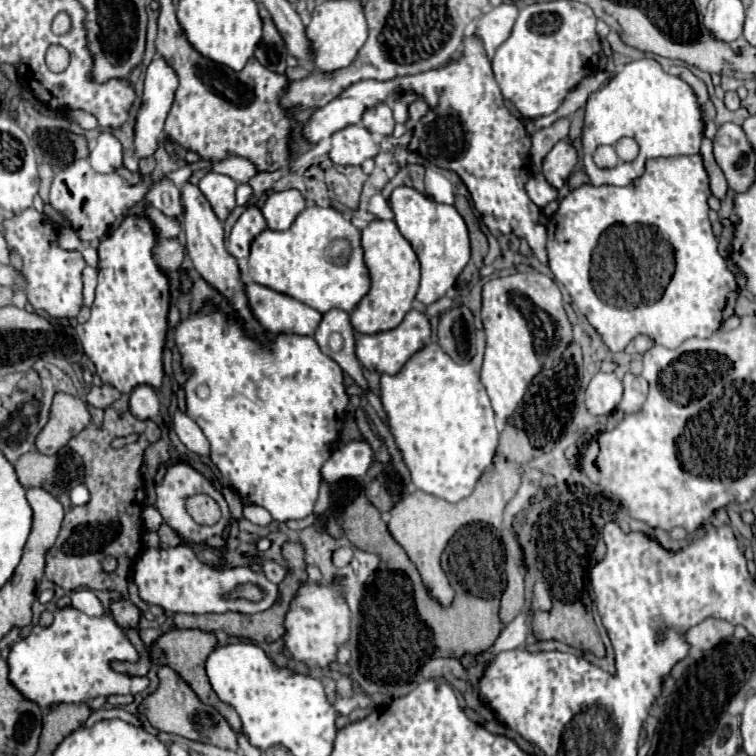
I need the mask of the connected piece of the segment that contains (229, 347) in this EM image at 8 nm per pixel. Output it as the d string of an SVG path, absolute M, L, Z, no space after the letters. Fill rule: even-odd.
M206 304L194 318L180 322L174 334L182 354L182 368L190 372L186 382L186 414L208 438L212 448L210 458L218 466L222 480L244 500L266 508L276 522L298 520L312 514L322 482L320 468L322 462L330 458L332 440L338 440L348 404L340 366L326 356L310 336L276 334L274 340L254 342L254 338L246 338L234 314L220 314L212 304Z

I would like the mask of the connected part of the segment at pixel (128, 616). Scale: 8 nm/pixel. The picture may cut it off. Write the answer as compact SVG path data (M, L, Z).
M130 602L130 610L120 610L120 614L114 614L116 622L124 628L136 628L138 626L138 620L140 620L140 612L138 608Z

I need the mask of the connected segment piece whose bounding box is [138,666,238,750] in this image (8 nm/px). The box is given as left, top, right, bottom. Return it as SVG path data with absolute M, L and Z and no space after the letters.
M162 666L158 670L158 680L160 680L158 688L152 694L148 694L138 706L138 712L142 716L146 716L150 726L154 726L160 732L178 734L178 736L184 736L190 740L208 742L208 744L228 748L228 750L238 750L236 732L218 714L218 710L202 704L198 700L198 696L190 690L190 686L186 686L186 682L182 682L182 678L178 678L178 674L174 674L174 670L170 670L168 666Z

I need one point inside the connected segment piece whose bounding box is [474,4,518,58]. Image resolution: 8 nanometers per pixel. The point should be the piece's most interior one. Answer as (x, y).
(493, 28)

